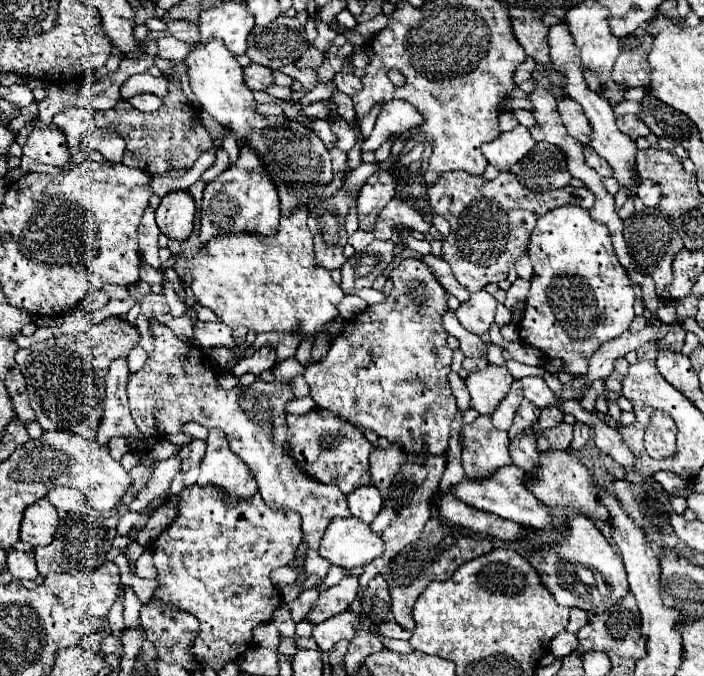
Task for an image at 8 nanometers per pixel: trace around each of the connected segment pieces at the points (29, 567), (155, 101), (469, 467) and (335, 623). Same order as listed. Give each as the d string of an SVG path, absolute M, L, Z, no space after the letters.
M9 551L7 553L7 569L13 575L13 579L35 579L37 567L35 567L35 557L33 553L23 553L23 551Z
M139 93L139 95L135 95L133 99L129 99L129 103L131 103L135 109L147 111L147 113L153 113L153 111L157 111L157 109L163 105L161 99L159 99L157 95L153 95L153 93Z
M479 415L471 425L465 425L461 435L461 461L467 477L489 477L495 469L513 465L507 433L495 429L487 415Z
M341 613L341 615L335 615L335 617L319 623L317 629L313 629L313 639L317 641L317 647L321 651L331 651L337 641L341 641L341 639L351 641L353 633L357 629L369 629L379 635L379 631L371 619L359 619L353 613Z

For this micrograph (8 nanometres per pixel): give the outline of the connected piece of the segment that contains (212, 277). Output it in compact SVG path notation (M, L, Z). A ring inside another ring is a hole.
M297 209L289 217L281 217L279 231L273 237L257 237L241 233L209 241L207 247L193 257L191 291L195 299L201 305L209 307L231 329L237 325L245 325L255 333L295 331L301 335L301 339L319 337L323 333L323 327L339 315L337 307L345 297L345 293L331 279L331 271L321 269L321 265L313 261L313 237L311 231L307 229L307 217L309 217L307 209Z

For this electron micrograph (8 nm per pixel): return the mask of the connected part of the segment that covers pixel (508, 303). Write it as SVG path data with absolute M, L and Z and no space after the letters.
M517 279L517 281L509 287L509 291L507 291L507 299L505 299L503 305L513 313L513 307L517 307L517 303L525 301L525 297L527 297L529 290L530 281L527 281L527 279Z

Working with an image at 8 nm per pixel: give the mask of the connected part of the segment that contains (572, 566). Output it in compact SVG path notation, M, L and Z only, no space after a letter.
M581 513L569 517L569 529L563 541L547 551L547 557L543 553L527 553L525 557L537 569L543 583L549 587L559 605L577 607L589 613L601 613L629 593L627 573L621 557L609 545L603 533Z

